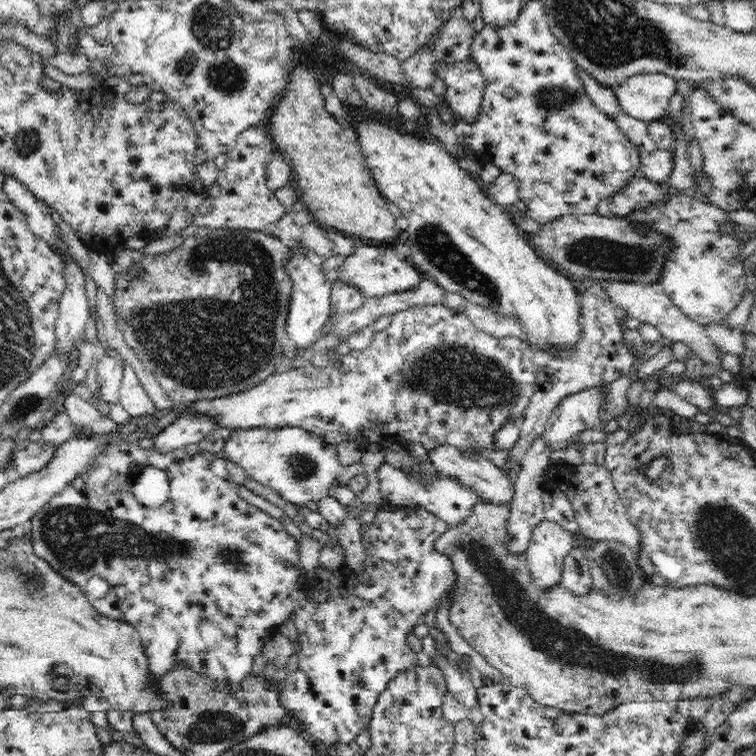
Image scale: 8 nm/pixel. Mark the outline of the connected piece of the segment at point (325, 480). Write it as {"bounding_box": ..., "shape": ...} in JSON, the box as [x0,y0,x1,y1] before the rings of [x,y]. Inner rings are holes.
{"bounding_box":[224,426,340,503],"shape":[[[251,426],[246,430],[236,429],[224,446],[224,456],[236,461],[246,476],[268,486],[280,498],[291,503],[306,503],[309,500],[318,502],[319,498],[328,495],[330,484],[335,482],[338,464],[340,464],[337,458],[337,448],[325,444],[319,436],[299,426],[279,429]]]}

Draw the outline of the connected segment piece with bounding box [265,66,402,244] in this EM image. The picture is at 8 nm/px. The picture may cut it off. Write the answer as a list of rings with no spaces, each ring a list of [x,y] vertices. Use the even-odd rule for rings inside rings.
[[[312,68],[298,70],[300,78],[288,82],[284,96],[272,108],[268,121],[265,124],[271,140],[275,143],[276,151],[283,154],[290,164],[293,173],[294,186],[302,191],[300,201],[306,210],[316,217],[324,227],[334,228],[345,235],[375,240],[383,243],[397,243],[401,234],[396,228],[396,217],[390,212],[386,196],[378,188],[377,181],[372,177],[364,151],[361,149],[361,140],[356,131],[348,132],[344,126],[326,110],[326,102],[316,80]]]

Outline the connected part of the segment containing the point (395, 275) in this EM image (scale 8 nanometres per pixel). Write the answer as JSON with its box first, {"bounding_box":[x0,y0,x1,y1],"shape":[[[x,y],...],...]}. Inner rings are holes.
{"bounding_box":[334,245,425,297],"shape":[[[363,245],[354,256],[344,258],[334,273],[348,281],[354,281],[366,296],[373,297],[418,290],[425,280],[424,273],[416,268],[412,260],[404,258],[397,245],[392,248],[385,245],[383,247]]]}

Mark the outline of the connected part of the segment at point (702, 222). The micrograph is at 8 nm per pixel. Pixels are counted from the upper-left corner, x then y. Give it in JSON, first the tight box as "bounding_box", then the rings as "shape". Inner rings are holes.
{"bounding_box":[630,195,750,326],"shape":[[[685,195],[674,196],[666,206],[636,210],[630,217],[636,218],[636,221],[654,219],[660,229],[675,239],[675,254],[660,280],[674,303],[705,326],[726,322],[750,290],[744,259],[740,256],[742,246],[717,230],[717,226],[727,218],[726,210],[712,202],[703,203]]]}

